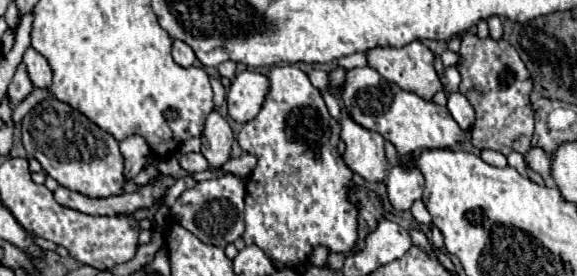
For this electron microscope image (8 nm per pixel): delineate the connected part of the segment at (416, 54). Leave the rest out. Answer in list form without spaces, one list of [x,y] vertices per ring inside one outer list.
[[[413,41],[401,49],[393,49],[393,47],[375,47],[375,49],[369,49],[367,51],[367,61],[369,61],[369,67],[373,67],[383,79],[391,81],[391,83],[397,83],[401,89],[405,91],[411,91],[411,93],[417,93],[419,97],[431,101],[435,93],[443,91],[443,85],[435,73],[435,67],[433,67],[433,59],[435,59],[435,53],[425,47],[421,41]]]

